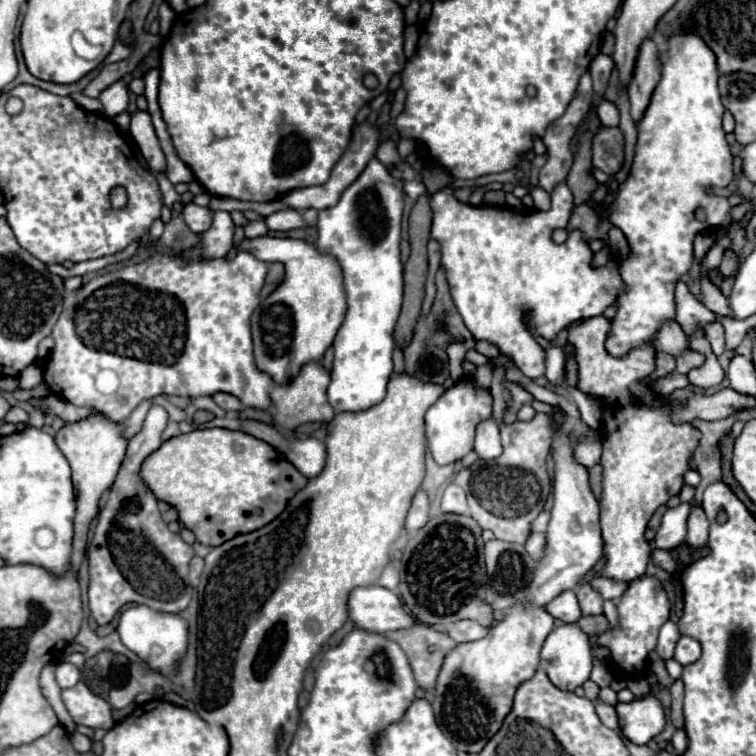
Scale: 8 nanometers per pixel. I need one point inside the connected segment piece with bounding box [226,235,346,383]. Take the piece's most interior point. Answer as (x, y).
(295, 324)

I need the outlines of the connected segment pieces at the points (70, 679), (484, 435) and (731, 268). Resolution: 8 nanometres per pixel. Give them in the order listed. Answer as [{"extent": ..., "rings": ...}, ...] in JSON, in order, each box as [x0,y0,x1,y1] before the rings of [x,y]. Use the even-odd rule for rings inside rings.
[{"extent":[56,661,80,689],"rings":[[[68,661],[56,665],[56,681],[62,689],[68,689],[80,681],[80,669]]]},{"extent":[474,419,502,459],"rings":[[[486,419],[476,427],[476,443],[474,449],[482,459],[496,459],[502,453],[500,429],[494,419]]]},{"extent":[718,251,740,277],"rings":[[[726,251],[726,253],[724,253],[724,259],[722,259],[722,263],[720,263],[718,269],[722,271],[724,277],[736,277],[738,267],[740,267],[740,263],[738,263],[736,253],[734,253],[734,251]]]}]

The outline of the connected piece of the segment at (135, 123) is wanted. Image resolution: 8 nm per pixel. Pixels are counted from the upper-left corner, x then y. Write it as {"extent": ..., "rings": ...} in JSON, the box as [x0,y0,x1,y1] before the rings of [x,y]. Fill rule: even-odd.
{"extent":[130,111,166,173],"rings":[[[146,111],[132,113],[130,121],[130,135],[134,137],[142,157],[146,159],[152,173],[166,173],[166,157],[158,145],[150,115]]]}

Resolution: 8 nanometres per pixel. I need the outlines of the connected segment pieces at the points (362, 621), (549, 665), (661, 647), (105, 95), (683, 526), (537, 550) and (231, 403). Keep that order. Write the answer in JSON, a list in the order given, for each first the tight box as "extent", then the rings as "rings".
[{"extent":[348,587,414,633],"rings":[[[356,587],[348,595],[348,619],[368,633],[388,633],[414,625],[414,619],[404,613],[396,593],[380,587]]]},{"extent":[540,623,592,691],"rings":[[[574,623],[554,629],[546,637],[544,647],[540,651],[540,667],[546,671],[548,679],[562,691],[574,691],[576,687],[584,685],[592,671],[592,651],[586,633],[582,633],[580,627]]]},{"extent":[656,621,680,661],"rings":[[[666,621],[660,629],[660,637],[658,637],[658,645],[656,645],[656,653],[668,661],[674,657],[674,649],[676,649],[676,643],[680,639],[680,631],[678,631],[678,625],[674,621]]]},{"extent":[100,81,128,117],"rings":[[[116,81],[108,89],[102,91],[100,103],[104,105],[104,113],[108,117],[116,117],[128,107],[128,85],[124,81]]]},{"extent":[656,503,692,551],"rings":[[[680,503],[672,509],[668,509],[662,517],[662,525],[656,533],[656,547],[672,551],[686,539],[686,529],[688,529],[688,513],[692,511],[690,503]]]},{"extent":[526,533,546,561],"rings":[[[532,533],[530,539],[526,541],[526,551],[538,561],[540,557],[544,557],[544,541],[546,541],[546,535],[544,533]]]},{"extent":[214,393,242,411],"rings":[[[216,393],[214,401],[226,411],[240,411],[242,409],[242,403],[234,395],[228,395],[228,393]]]}]

